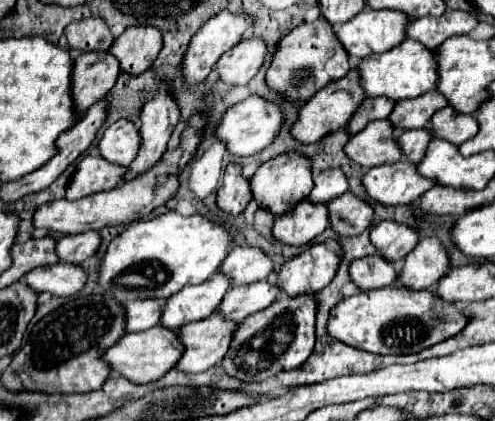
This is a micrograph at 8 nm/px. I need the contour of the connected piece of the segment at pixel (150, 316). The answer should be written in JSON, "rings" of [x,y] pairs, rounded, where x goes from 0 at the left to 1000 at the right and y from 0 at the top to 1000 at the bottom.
{"rings":[[[279,710],[255,720],[255,786],[295,786],[315,777],[327,753],[331,710]]]}

